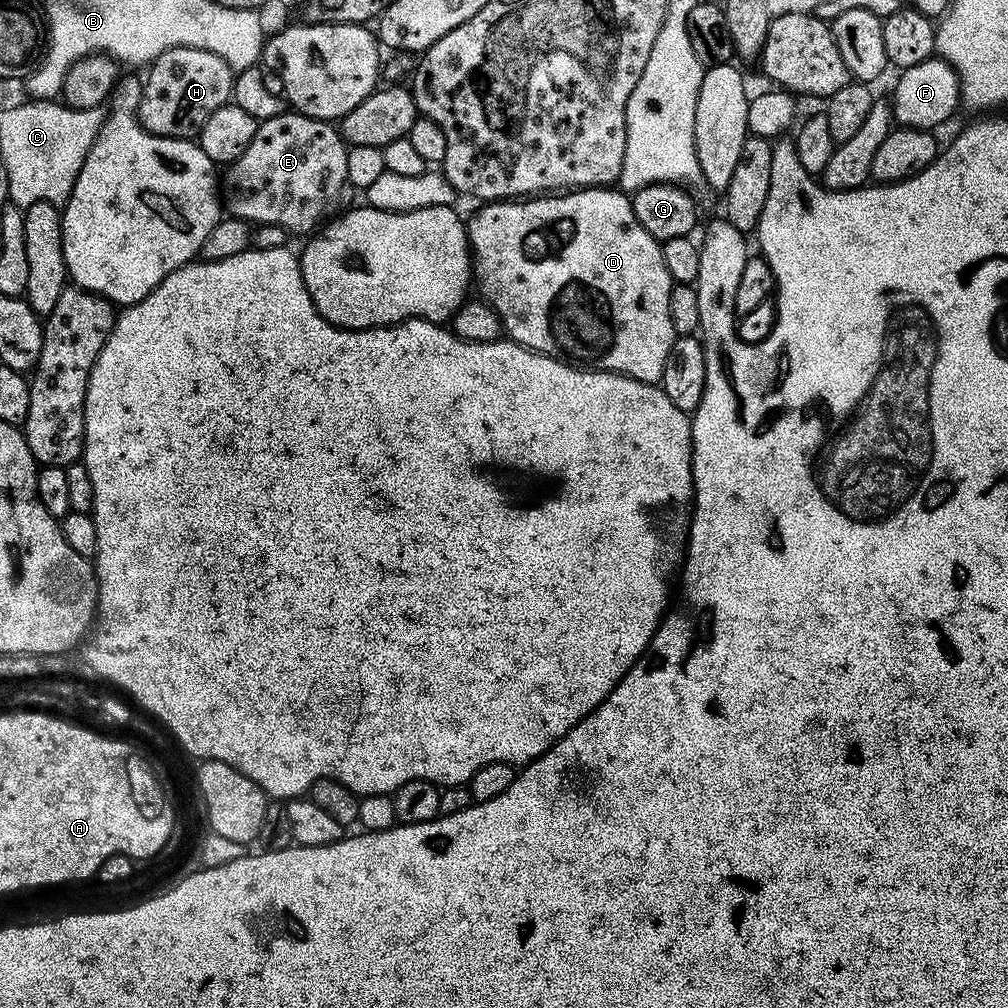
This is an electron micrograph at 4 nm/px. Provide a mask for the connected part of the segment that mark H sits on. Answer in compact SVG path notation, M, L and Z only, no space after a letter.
M171 48L161 56L157 56L147 69L148 77L144 80L144 89L138 93L136 114L140 124L146 131L155 136L169 136L175 140L186 140L195 137L200 127L223 104L229 103L232 98L232 81L234 73L232 67L218 54L210 54L210 50L201 48Z

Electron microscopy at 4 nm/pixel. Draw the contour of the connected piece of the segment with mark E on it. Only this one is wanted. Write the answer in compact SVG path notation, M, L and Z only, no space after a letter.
M295 110L285 111L283 116L275 116L257 123L250 146L242 150L239 158L227 169L228 177L222 180L222 200L233 217L247 220L253 225L277 224L288 233L317 231L318 226L333 219L345 207L344 199L354 192L346 174L346 141L339 131L327 120L315 120L301 116Z

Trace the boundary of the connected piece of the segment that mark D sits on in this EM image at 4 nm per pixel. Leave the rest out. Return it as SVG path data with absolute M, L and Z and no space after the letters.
M612 186L582 188L568 190L560 195L544 194L523 202L488 202L477 208L480 209L473 214L472 221L469 219L466 224L474 265L474 284L484 291L483 299L500 316L500 327L507 339L529 348L531 352L540 352L543 356L552 356L555 360L571 362L589 370L617 372L619 376L628 376L647 384L659 385L663 381L666 358L670 358L670 346L677 337L674 322L670 322L670 290L674 281L662 258L661 241L655 240L642 226L642 222L634 218L632 201L623 191Z

